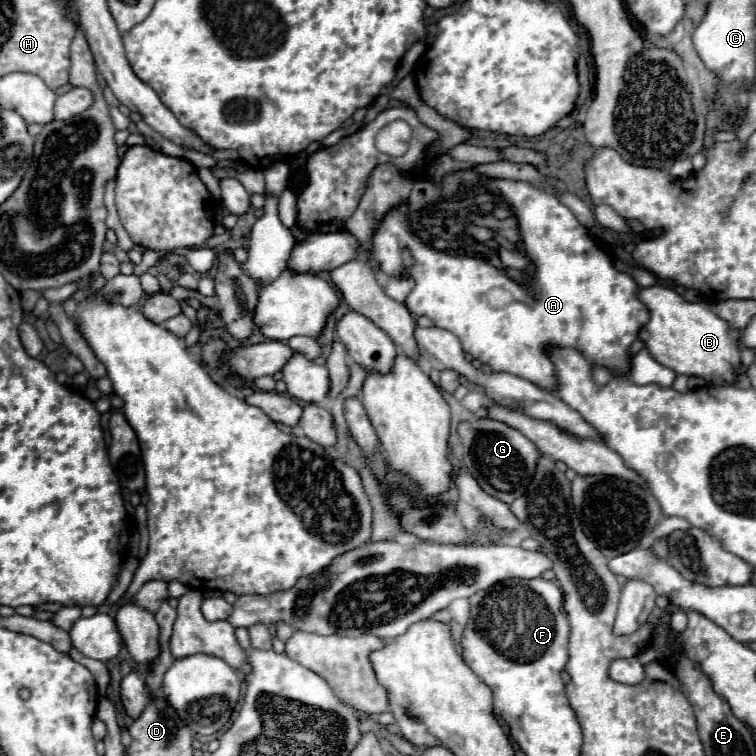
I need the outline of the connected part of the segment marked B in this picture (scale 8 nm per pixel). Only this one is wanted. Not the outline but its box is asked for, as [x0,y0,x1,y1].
[637,285,739,383]

